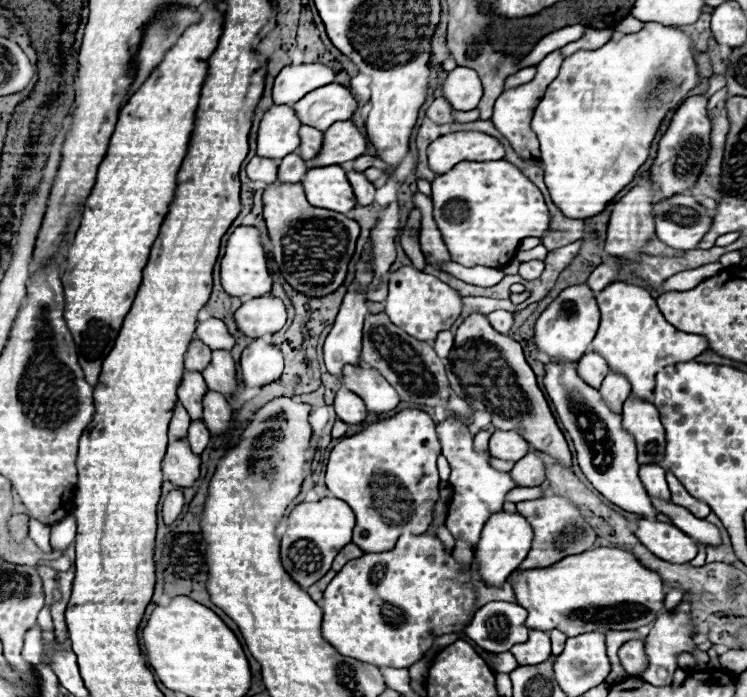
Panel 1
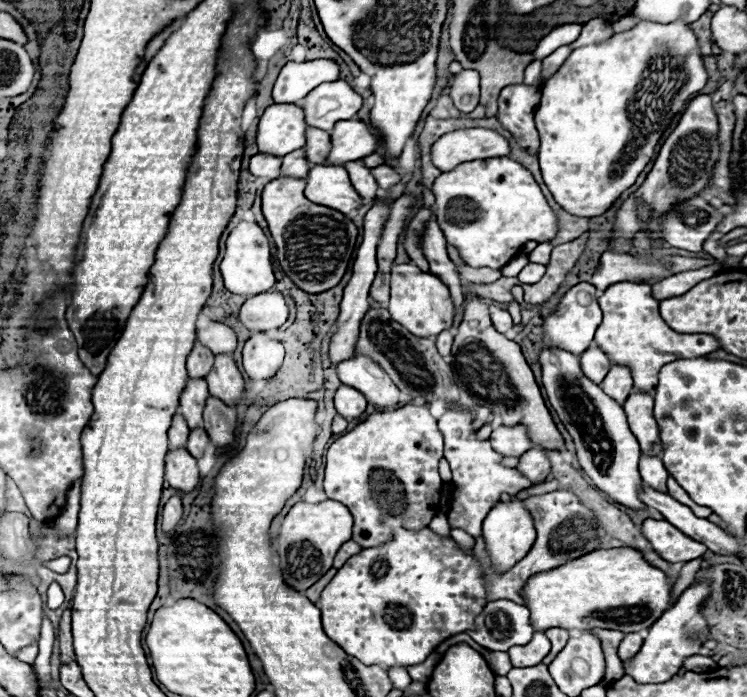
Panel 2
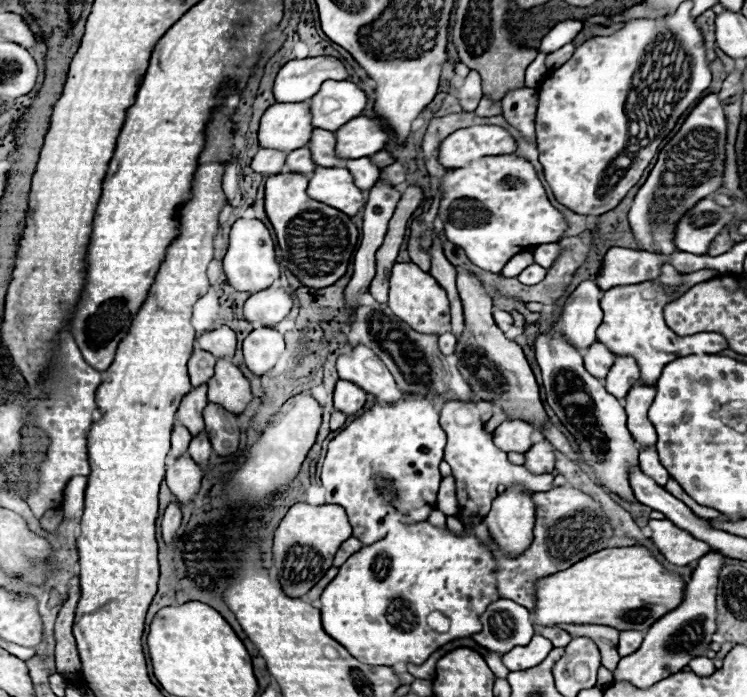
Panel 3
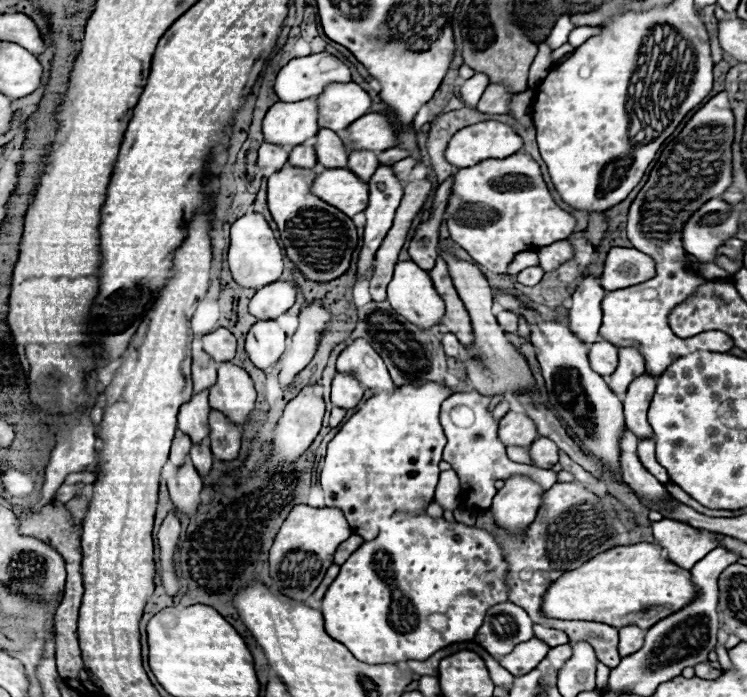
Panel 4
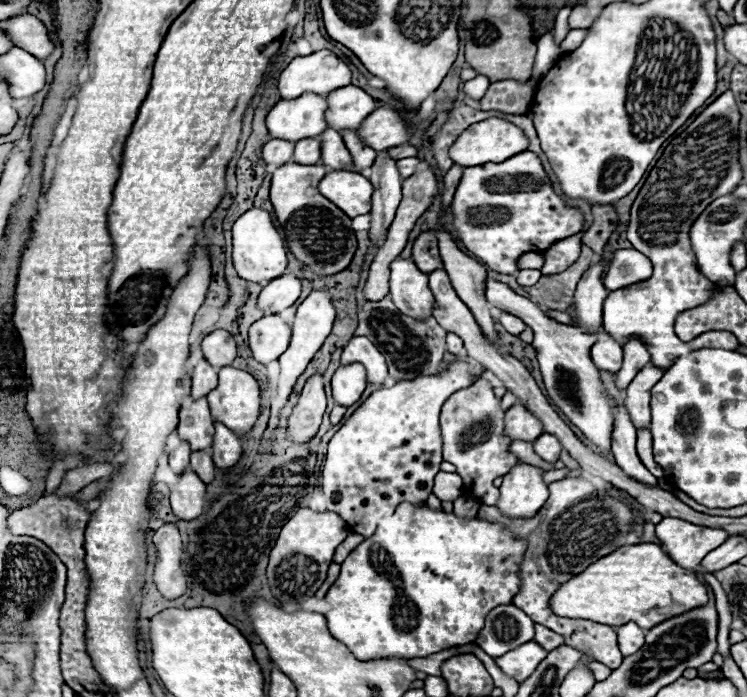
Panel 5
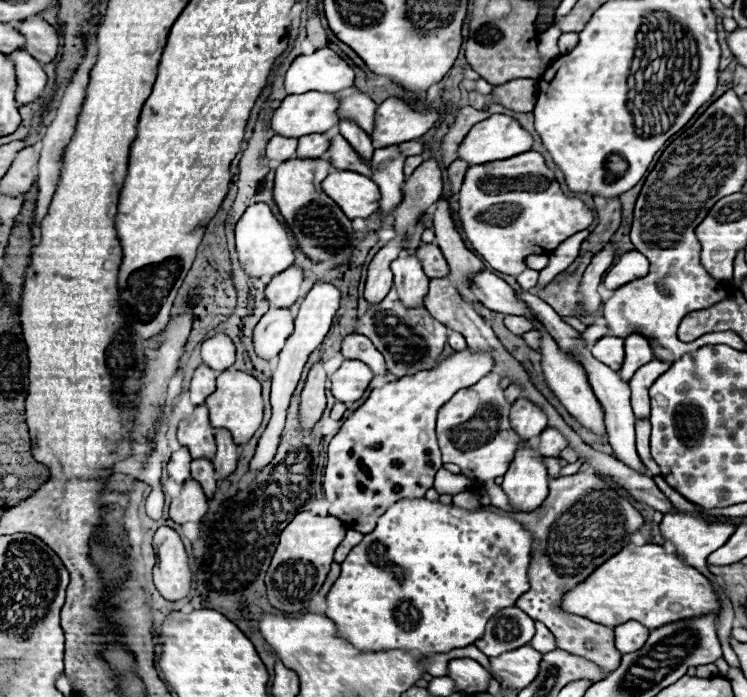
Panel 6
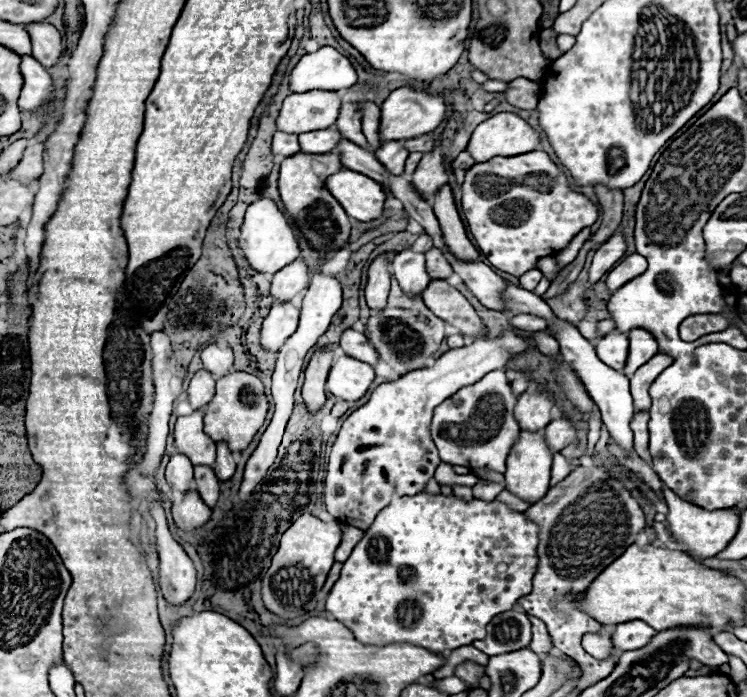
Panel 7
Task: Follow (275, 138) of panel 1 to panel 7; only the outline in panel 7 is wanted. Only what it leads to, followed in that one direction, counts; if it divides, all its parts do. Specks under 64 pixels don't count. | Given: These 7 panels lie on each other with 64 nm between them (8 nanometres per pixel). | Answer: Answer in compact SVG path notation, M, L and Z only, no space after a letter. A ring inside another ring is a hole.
M308 90L300 94L290 94L284 100L276 126L280 132L312 132L328 128L336 122L340 112L338 92L328 90Z

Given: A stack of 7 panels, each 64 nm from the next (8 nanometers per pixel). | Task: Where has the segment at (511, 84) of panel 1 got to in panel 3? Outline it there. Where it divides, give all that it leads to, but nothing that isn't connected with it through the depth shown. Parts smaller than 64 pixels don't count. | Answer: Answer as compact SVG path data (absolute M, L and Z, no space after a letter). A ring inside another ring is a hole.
M538 52L536 60L526 70L526 86L528 88L536 88L544 80L544 76L548 74L548 68L546 68L544 62L546 62L546 54L544 52Z

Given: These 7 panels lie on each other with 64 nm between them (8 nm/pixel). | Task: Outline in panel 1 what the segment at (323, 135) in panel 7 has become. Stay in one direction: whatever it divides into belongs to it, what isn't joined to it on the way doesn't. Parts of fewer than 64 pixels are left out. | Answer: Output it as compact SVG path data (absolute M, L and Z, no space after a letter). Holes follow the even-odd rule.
M292 152L286 158L282 158L280 166L278 166L278 180L280 182L302 182L304 174L308 172L304 160L300 158L300 152Z

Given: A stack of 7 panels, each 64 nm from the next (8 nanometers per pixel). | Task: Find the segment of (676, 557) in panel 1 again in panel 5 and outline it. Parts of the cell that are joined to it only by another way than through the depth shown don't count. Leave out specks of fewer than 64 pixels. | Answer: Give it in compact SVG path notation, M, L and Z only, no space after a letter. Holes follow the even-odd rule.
M662 518L662 522L656 524L656 536L672 560L676 560L682 568L696 572L702 568L702 558L724 544L730 534L722 528L696 526L680 518Z

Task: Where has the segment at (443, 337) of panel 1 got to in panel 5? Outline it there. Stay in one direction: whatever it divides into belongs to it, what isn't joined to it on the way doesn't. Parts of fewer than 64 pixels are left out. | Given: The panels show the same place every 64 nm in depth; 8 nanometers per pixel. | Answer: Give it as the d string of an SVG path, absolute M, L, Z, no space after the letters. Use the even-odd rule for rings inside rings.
M448 332L448 336L446 336L446 346L448 346L448 352L452 352L452 354L456 354L456 356L464 356L464 344L462 344L462 338L460 338L460 336Z

